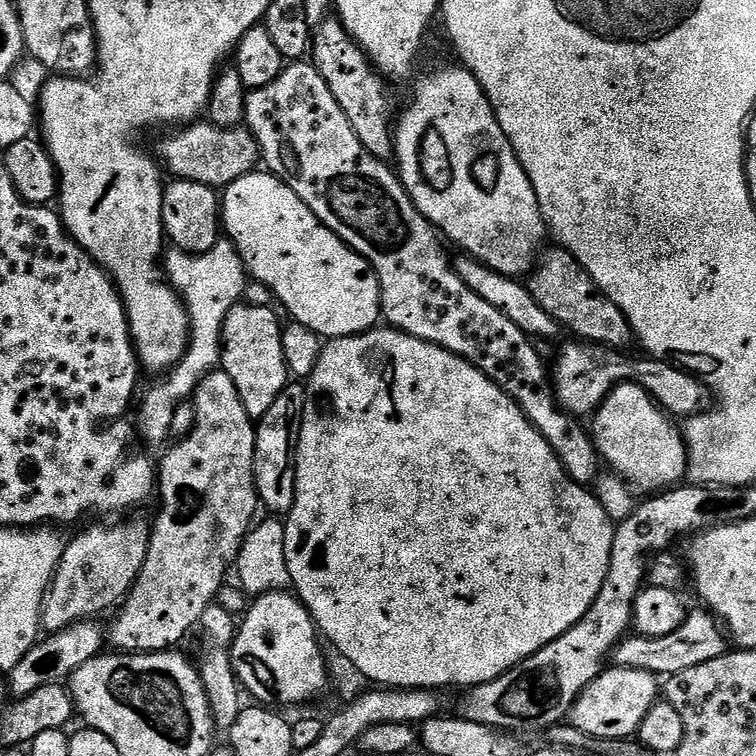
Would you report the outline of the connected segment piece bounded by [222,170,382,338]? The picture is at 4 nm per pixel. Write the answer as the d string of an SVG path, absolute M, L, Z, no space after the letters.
M257 170L238 178L222 192L222 232L238 250L245 269L252 280L262 282L273 297L289 312L291 319L302 326L310 326L322 338L357 336L381 323L380 283L376 272L338 234L334 234L318 217L267 170Z

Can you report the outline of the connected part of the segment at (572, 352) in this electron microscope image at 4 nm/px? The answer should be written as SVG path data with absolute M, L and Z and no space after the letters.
M572 342L556 356L556 365L550 368L550 383L556 393L556 402L565 412L577 417L591 417L607 398L608 393L619 384L629 382L642 387L653 400L672 418L698 416L710 408L710 393L703 379L695 380L688 372L675 368L666 360L627 360L623 351L602 344Z

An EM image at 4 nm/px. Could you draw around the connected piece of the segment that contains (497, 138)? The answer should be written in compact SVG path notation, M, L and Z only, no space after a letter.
M463 66L455 67L440 68L422 77L412 92L408 109L401 116L399 113L394 128L394 160L400 163L400 183L416 209L432 223L441 237L449 236L463 255L482 262L503 276L527 277L538 259L538 253L545 247L544 236L549 235L538 206L538 194L534 194L534 186L526 170L522 170L518 154L514 154L510 138L502 134L502 126L498 126L498 118L478 78L474 78L474 74Z

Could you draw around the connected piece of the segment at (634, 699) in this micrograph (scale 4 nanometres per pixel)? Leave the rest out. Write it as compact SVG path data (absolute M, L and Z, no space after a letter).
M608 666L590 686L586 686L586 690L582 690L572 707L570 723L595 740L627 740L639 733L642 718L646 718L650 706L654 706L661 696L662 684L654 673Z

